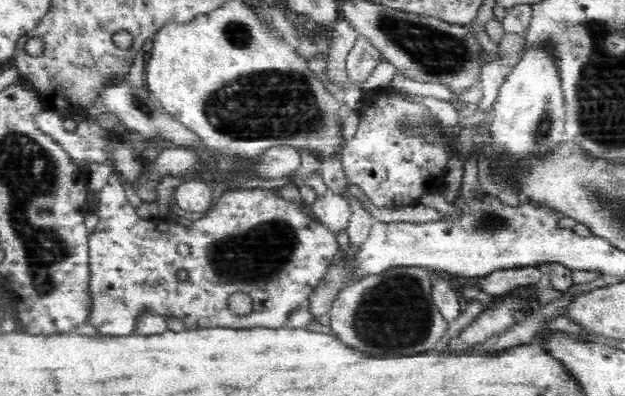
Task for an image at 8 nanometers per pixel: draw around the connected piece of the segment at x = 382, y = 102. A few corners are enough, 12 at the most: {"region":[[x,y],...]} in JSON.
{"region":[[366,94],[338,155],[378,210],[441,192],[449,154],[404,137],[396,120],[427,108]]}

